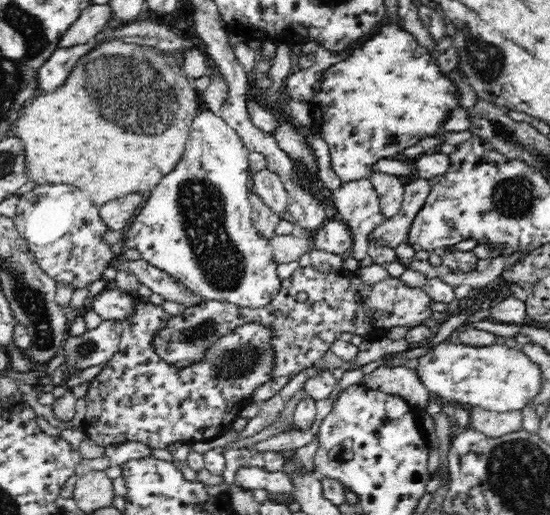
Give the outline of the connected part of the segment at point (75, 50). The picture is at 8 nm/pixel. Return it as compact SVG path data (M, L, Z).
M92 41L65 49L57 48L53 51L47 61L37 69L36 89L38 92L46 93L57 89L67 79L79 57L93 46Z

